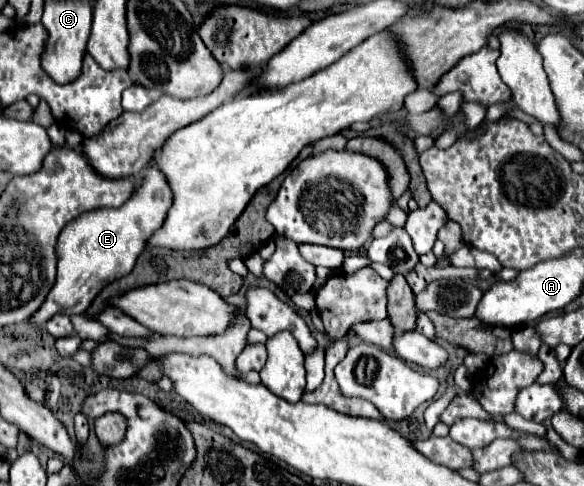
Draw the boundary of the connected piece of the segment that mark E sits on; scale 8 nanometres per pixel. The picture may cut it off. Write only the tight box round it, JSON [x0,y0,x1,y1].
[29,163,173,325]

